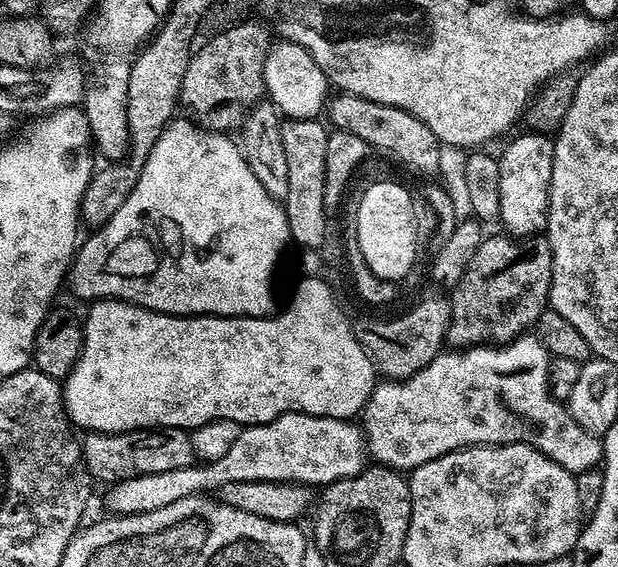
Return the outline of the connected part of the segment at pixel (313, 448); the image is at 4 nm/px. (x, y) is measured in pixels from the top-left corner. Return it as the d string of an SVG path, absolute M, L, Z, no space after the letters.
M290 411L281 417L277 417L268 423L257 423L254 425L247 425L240 430L237 441L233 441L232 447L225 453L225 457L217 457L210 461L196 461L187 468L170 469L161 473L149 473L148 475L137 475L132 479L121 480L119 483L112 483L106 488L107 491L107 507L112 516L118 517L120 515L140 515L141 513L153 513L153 509L165 509L165 505L173 505L173 501L181 501L181 497L189 497L190 495L199 495L202 493L211 493L216 488L225 485L226 482L283 482L283 483L301 483L306 484L311 489L322 489L329 483L336 483L342 479L348 479L354 475L359 475L363 472L365 464L368 462L369 456L367 454L367 445L363 438L362 430L358 426L355 427L354 422L348 421L343 417L336 417L334 415L306 415L300 411Z

